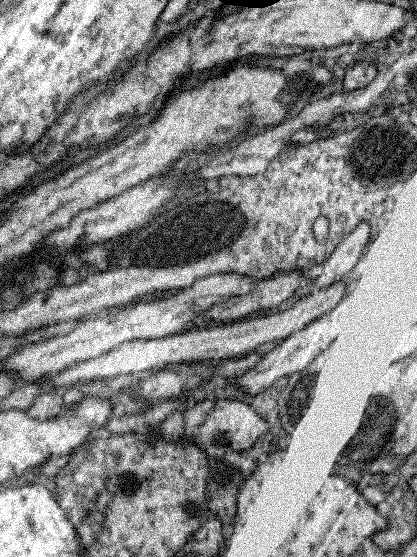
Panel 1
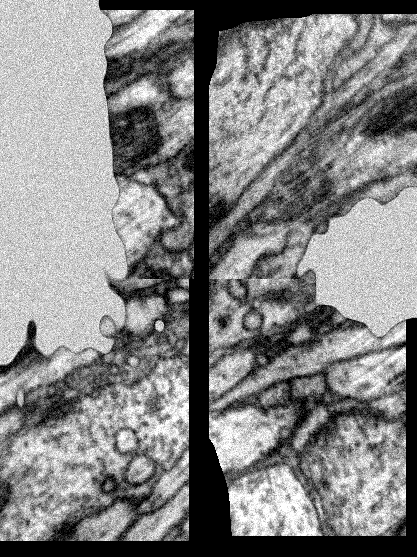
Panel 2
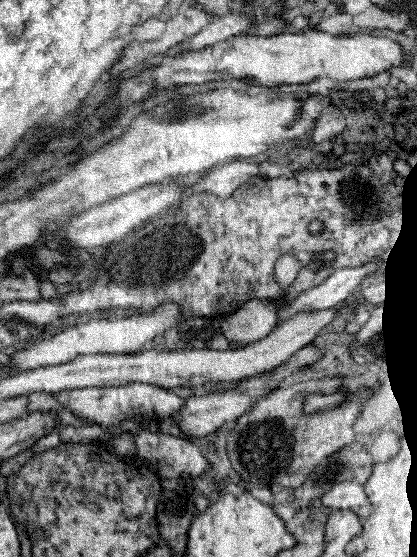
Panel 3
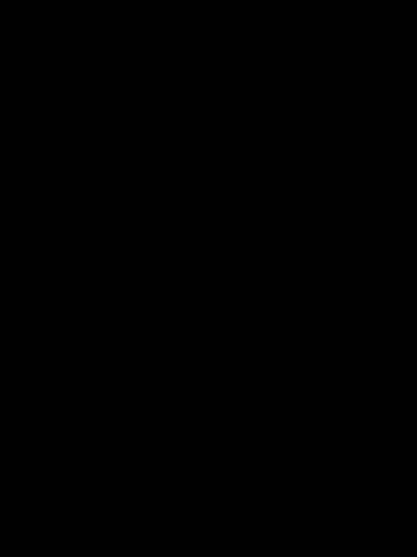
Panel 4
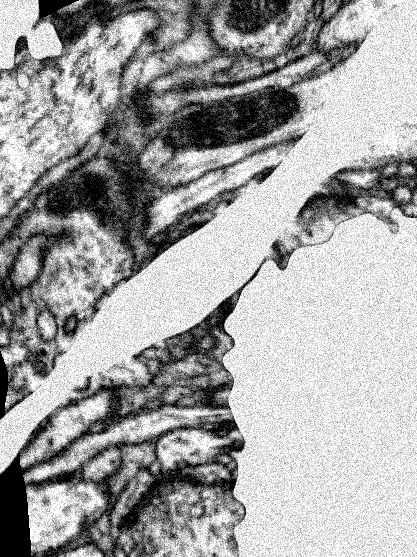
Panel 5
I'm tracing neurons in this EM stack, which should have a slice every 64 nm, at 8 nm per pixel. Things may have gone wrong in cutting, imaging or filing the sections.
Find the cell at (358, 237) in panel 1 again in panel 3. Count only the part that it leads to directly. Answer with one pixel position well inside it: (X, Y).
(330, 292)

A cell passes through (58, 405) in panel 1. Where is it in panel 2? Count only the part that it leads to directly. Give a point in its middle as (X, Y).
(276, 396)

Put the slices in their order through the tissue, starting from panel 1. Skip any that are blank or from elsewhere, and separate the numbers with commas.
1, 3, 2, 5

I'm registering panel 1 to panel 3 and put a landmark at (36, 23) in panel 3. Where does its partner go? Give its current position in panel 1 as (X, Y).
(63, 16)

